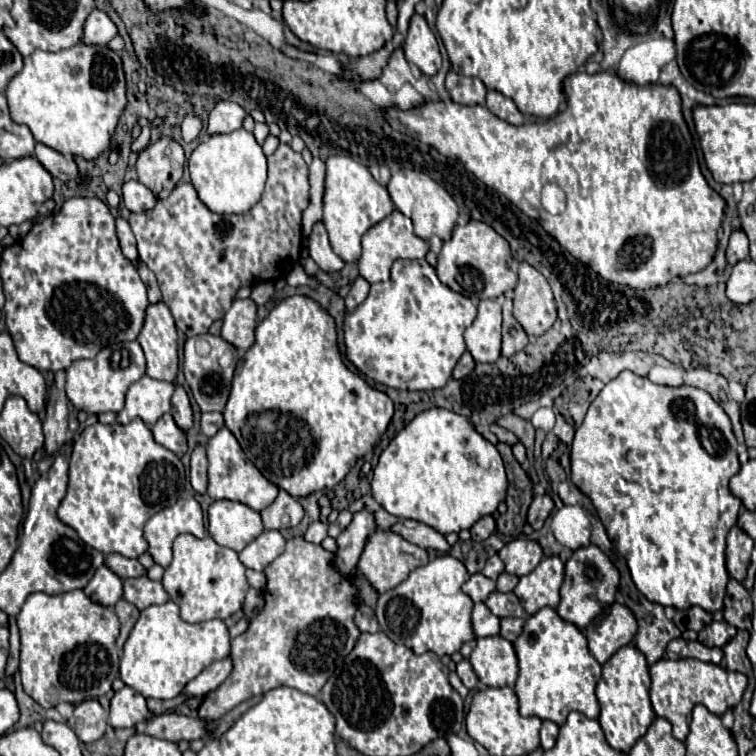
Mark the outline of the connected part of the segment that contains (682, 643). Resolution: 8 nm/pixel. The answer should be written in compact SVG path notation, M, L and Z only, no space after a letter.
M683 638L671 640L667 646L667 656L671 660L681 660L681 658L695 658L701 662L709 662L709 664L719 664L723 658L723 650L721 648L709 648L701 642L687 642Z

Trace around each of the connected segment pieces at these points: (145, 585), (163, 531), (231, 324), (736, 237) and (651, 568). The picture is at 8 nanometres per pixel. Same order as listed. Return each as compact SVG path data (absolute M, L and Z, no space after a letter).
M147 576L139 578L127 578L123 580L123 598L131 604L135 604L139 610L153 606L153 604L165 604L169 600L165 588L161 582L149 580Z
M181 498L173 506L157 512L145 524L145 538L149 542L149 554L163 568L171 562L173 540L189 532L197 538L205 538L203 510L195 498Z
M235 300L233 306L227 310L225 318L223 318L223 328L221 328L221 338L229 344L233 344L237 350L249 350L249 346L253 346L255 342L255 336L253 336L253 330L255 330L255 324L257 324L257 306L253 300Z
M733 230L727 246L727 264L735 266L741 260L749 258L749 240L743 230Z
M629 370L621 372L615 380L611 380L599 396L591 402L587 416L583 424L575 432L575 440L571 446L571 480L573 484L591 498L593 506L597 508L597 514L607 528L609 540L615 544L619 554L627 560L631 578L641 594L649 598L651 602L657 602L661 606L673 606L677 610L687 610L691 606L701 606L707 612L717 612L723 610L723 598L725 598L725 586L729 582L729 574L725 568L725 538L731 530L731 526L737 522L737 514L741 508L741 500L731 494L729 490L729 480L739 472L739 460L737 460L737 440L731 428L731 420L725 414L725 410L705 392L693 386L657 386L649 382L649 378L637 376Z

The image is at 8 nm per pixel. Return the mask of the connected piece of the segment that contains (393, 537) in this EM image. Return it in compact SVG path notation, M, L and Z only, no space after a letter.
M377 528L377 530L369 536L369 540L367 540L367 544L365 544L365 550L363 550L361 558L359 558L357 570L365 576L365 580L367 580L379 594L383 594L383 592L395 588L397 584L401 584L401 582L409 576L409 572L411 572L413 568L419 568L419 566L423 566L423 564L427 564L427 550L423 550L423 548L419 548L419 546L413 546L411 542L407 542L405 538L401 538L401 534L393 532L391 528L387 528L387 530Z

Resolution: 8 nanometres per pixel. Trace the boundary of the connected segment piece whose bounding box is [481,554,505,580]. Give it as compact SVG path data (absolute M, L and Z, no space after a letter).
M493 554L489 560L487 560L487 564L485 564L485 568L481 570L487 578L491 578L491 580L497 580L497 576L501 574L505 570L505 566L503 566L503 562L501 562L501 558L497 556L497 554Z

